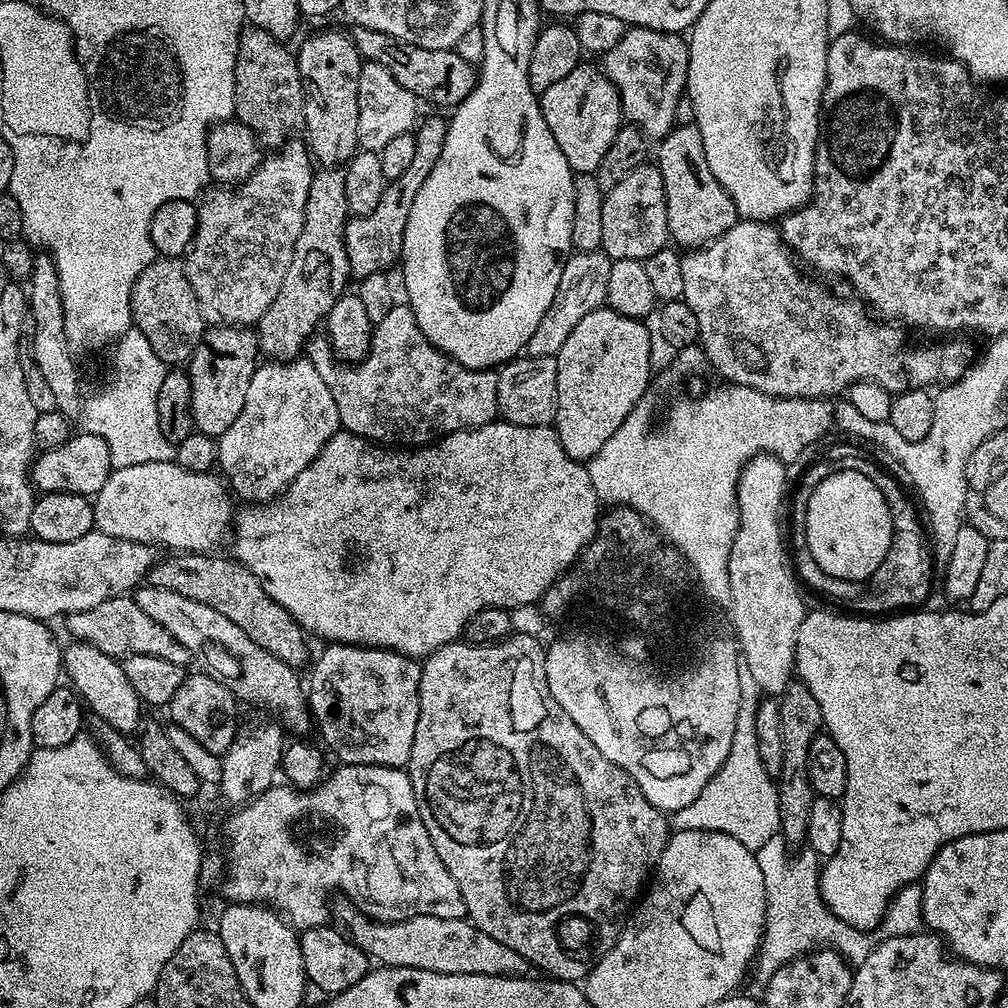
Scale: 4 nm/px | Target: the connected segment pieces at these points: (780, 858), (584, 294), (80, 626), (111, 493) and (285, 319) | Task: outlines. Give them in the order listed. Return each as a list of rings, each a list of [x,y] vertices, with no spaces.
[[[783,835],[770,838],[762,847],[755,849],[756,861],[762,870],[766,886],[766,914],[764,935],[754,964],[754,974],[760,982],[769,980],[783,964],[788,964],[819,946],[831,946],[849,962],[864,960],[874,946],[867,931],[850,926],[836,917],[824,905],[820,896],[821,861],[815,852],[803,850],[791,856],[790,845]]]
[[[573,251],[562,270],[562,282],[558,282],[558,294],[554,294],[554,302],[550,302],[550,310],[542,314],[542,322],[538,322],[538,330],[530,338],[526,352],[530,356],[555,356],[562,350],[566,338],[570,338],[574,326],[586,318],[594,310],[605,307],[610,282],[610,266],[613,260],[603,252]]]
[[[131,595],[116,596],[112,600],[100,603],[89,612],[73,613],[65,619],[64,624],[75,641],[92,643],[108,656],[123,658],[128,655],[150,654],[154,657],[165,658],[168,662],[174,662],[180,667],[187,665],[190,660],[188,651],[172,639],[164,628],[143,613],[142,608]]]
[[[175,461],[146,462],[134,466],[117,468],[112,471],[93,501],[95,529],[110,534],[119,540],[140,543],[164,544],[178,549],[178,552],[202,554],[211,551],[227,532],[234,518],[231,495],[213,473],[188,471]]]
[[[324,166],[313,171],[304,229],[294,246],[293,260],[282,279],[277,297],[258,321],[258,348],[263,355],[264,352],[268,355],[265,357],[269,361],[297,359],[319,329],[316,327],[319,324],[321,327],[334,302],[347,289],[344,287],[350,281],[350,269],[344,245],[344,226],[349,219],[343,171],[336,166]]]

